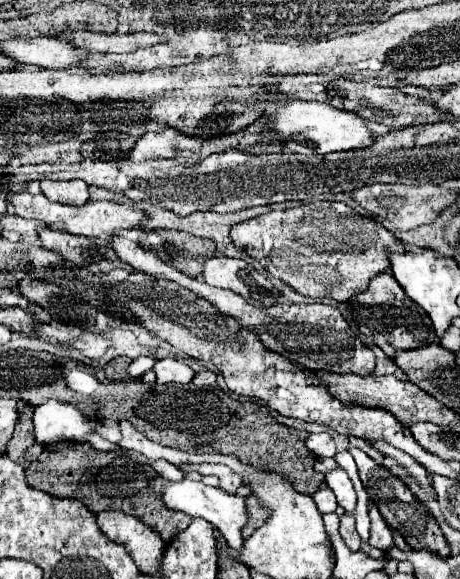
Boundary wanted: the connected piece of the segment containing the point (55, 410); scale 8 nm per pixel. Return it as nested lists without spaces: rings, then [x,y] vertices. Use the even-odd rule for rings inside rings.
[[[46,400],[34,408],[34,436],[38,444],[52,444],[58,440],[88,442],[97,422],[90,420],[78,408],[60,400]]]

